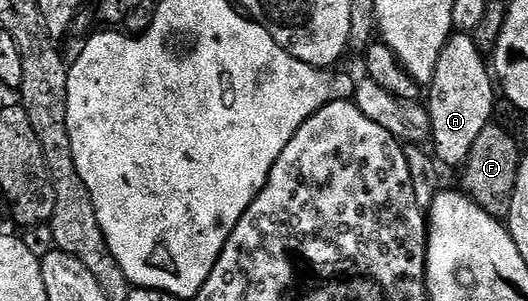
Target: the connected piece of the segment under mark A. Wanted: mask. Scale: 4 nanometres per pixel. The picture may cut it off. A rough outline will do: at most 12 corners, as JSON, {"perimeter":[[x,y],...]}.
{"perimeter":[[473,34],[443,43],[428,91],[433,154],[461,168],[493,120]]}

